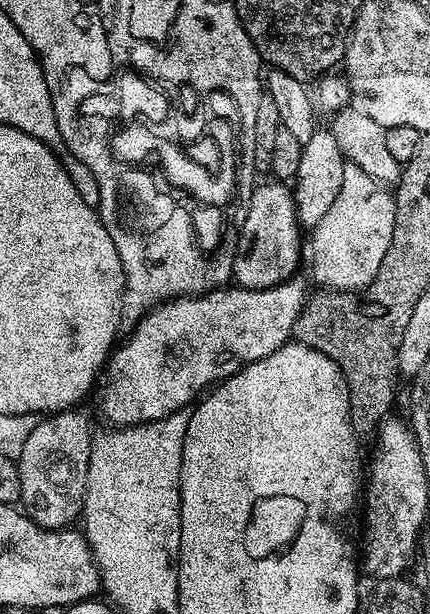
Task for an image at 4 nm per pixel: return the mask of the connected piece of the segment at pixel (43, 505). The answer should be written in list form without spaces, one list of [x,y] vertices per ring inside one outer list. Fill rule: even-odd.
[[[63,410],[39,419],[38,425],[24,442],[24,450],[17,458],[18,477],[20,478],[20,504],[42,528],[55,529],[73,525],[82,510],[82,497],[86,494],[86,475],[90,465],[90,420],[79,410]]]

